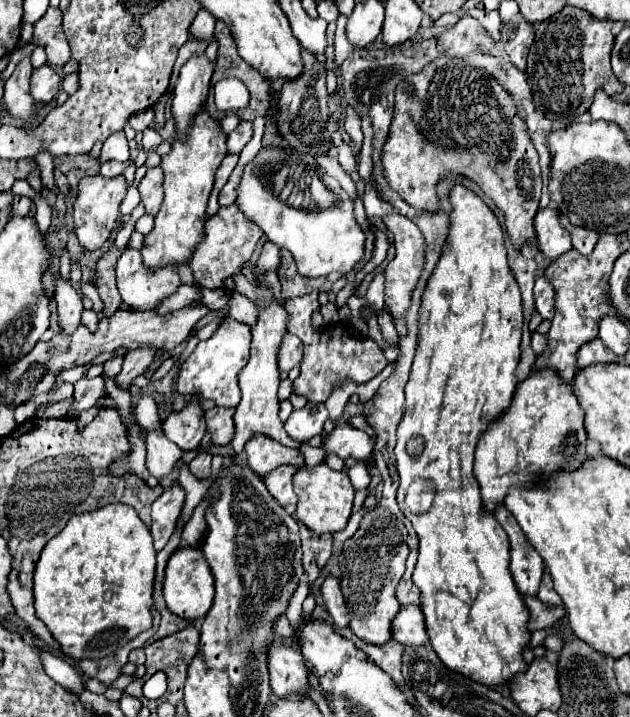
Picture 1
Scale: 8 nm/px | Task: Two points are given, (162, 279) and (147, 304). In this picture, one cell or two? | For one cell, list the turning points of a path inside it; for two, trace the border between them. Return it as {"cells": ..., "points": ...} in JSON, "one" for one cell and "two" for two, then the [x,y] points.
{"cells":"one","points":[[153,290]]}

